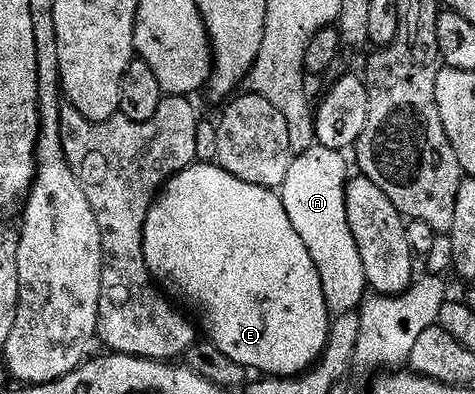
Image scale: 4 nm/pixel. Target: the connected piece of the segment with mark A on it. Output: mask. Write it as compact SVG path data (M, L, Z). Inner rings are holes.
M319 144L311 146L306 152L293 157L282 187L282 204L290 216L290 224L294 224L294 232L302 236L302 244L306 244L318 268L328 309L333 315L359 311L365 294L370 290L366 268L362 268L362 256L346 216L350 171L344 157L339 150Z

